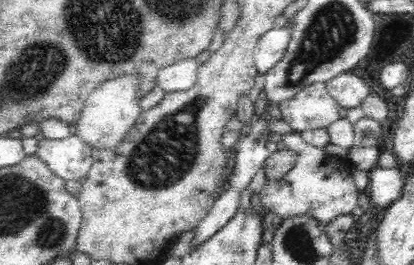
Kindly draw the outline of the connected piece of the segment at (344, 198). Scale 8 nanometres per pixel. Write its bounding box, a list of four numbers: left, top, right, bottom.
[260,132,360,232]

